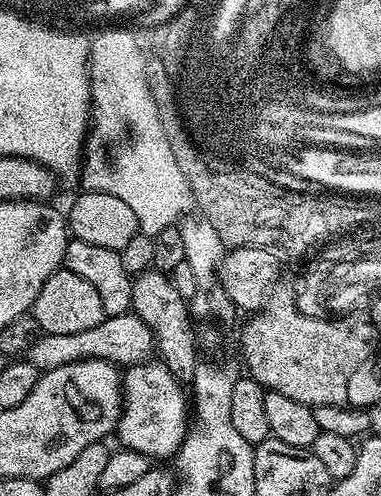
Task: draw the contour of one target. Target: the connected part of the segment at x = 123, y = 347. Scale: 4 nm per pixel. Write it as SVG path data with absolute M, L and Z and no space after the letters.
M127 314L107 316L100 322L100 326L92 326L92 330L79 330L77 334L47 332L39 335L29 348L28 359L42 372L56 370L56 366L68 366L72 362L84 362L85 360L108 360L111 364L129 366L146 363L151 359L155 348L156 341L149 326L140 317Z

